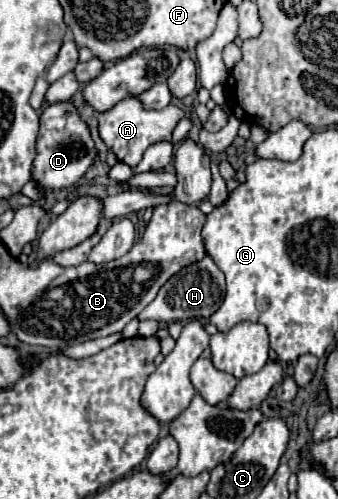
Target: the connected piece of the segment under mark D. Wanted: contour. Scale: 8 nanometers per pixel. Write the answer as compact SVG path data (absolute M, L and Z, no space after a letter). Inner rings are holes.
M66 103L48 105L40 115L40 133L36 141L36 159L34 159L34 173L36 179L46 189L62 189L74 185L92 165L96 157L94 141L90 139L88 125L80 119L78 109ZM76 145L80 149L76 149Z

